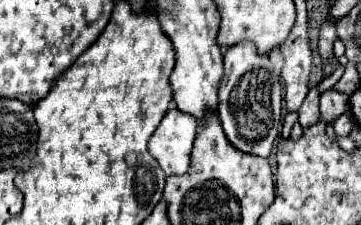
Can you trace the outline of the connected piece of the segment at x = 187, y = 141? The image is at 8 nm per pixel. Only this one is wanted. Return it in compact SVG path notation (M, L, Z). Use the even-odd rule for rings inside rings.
M171 107L149 139L149 153L157 159L165 175L181 175L189 167L197 119Z

